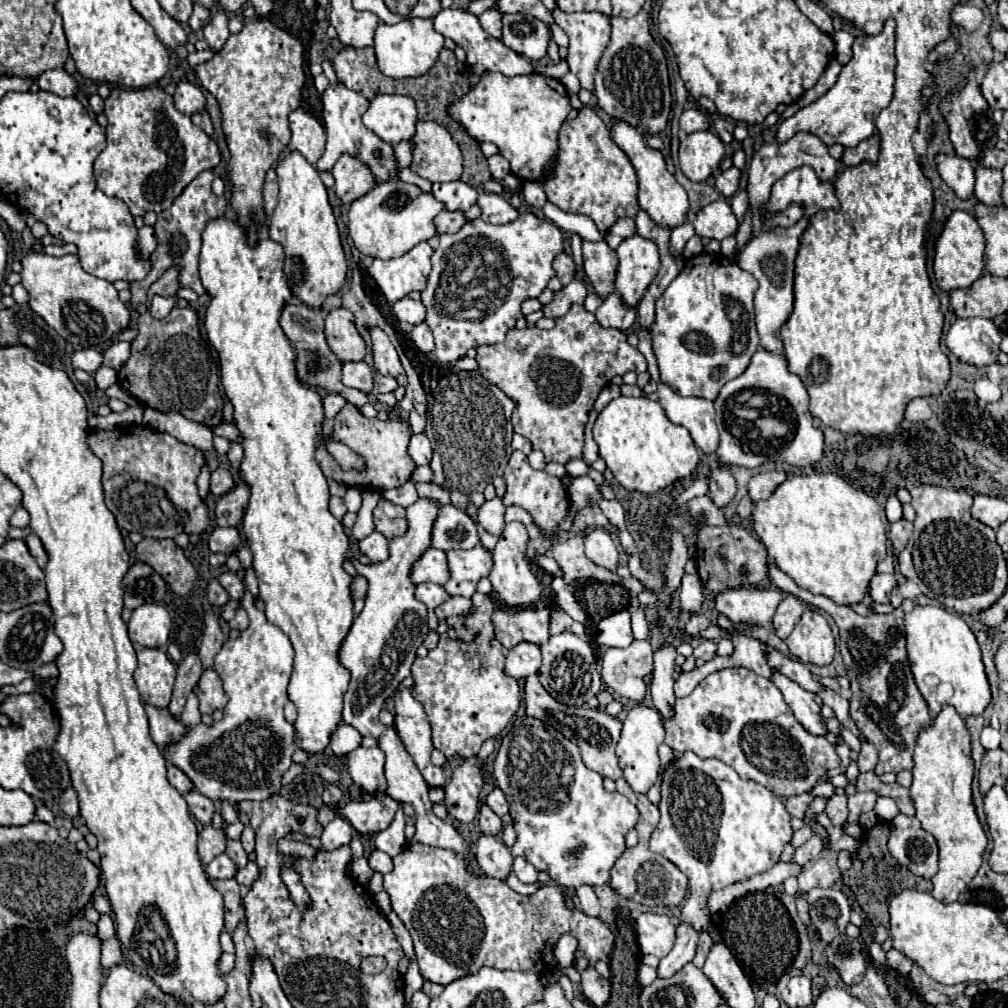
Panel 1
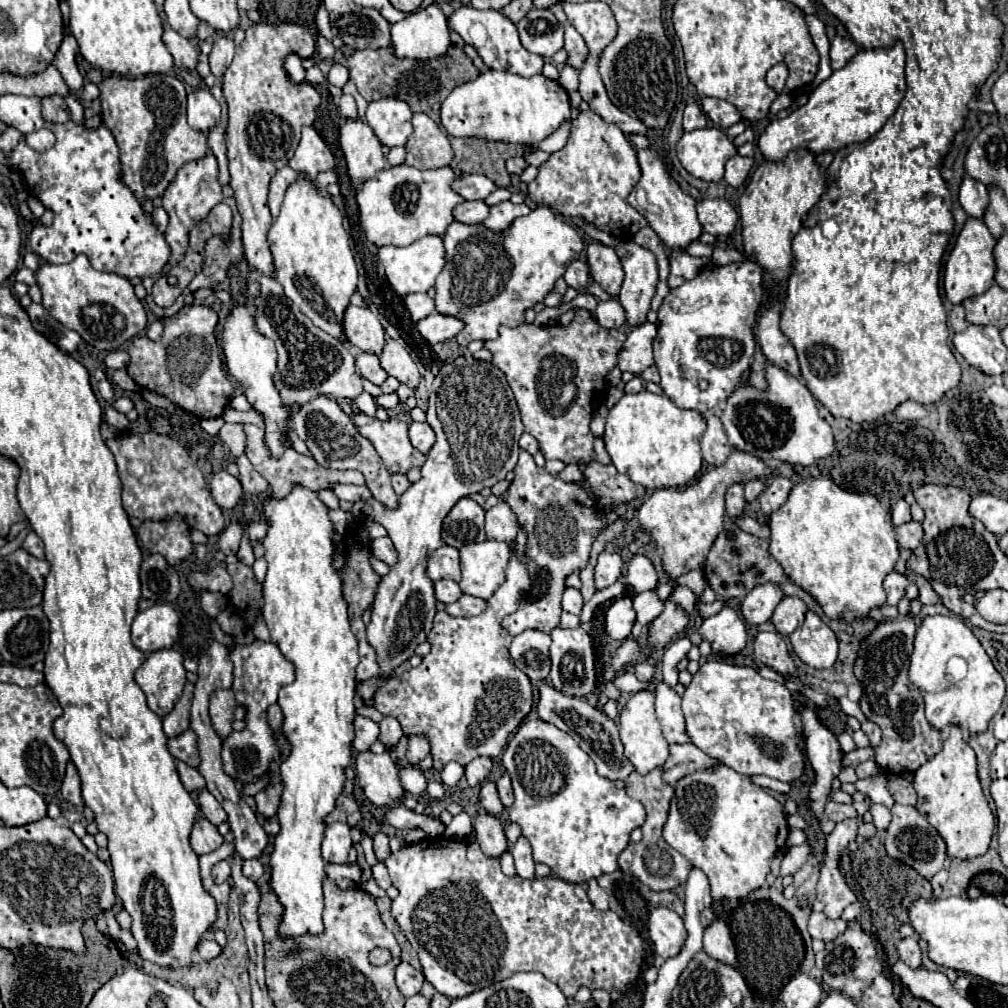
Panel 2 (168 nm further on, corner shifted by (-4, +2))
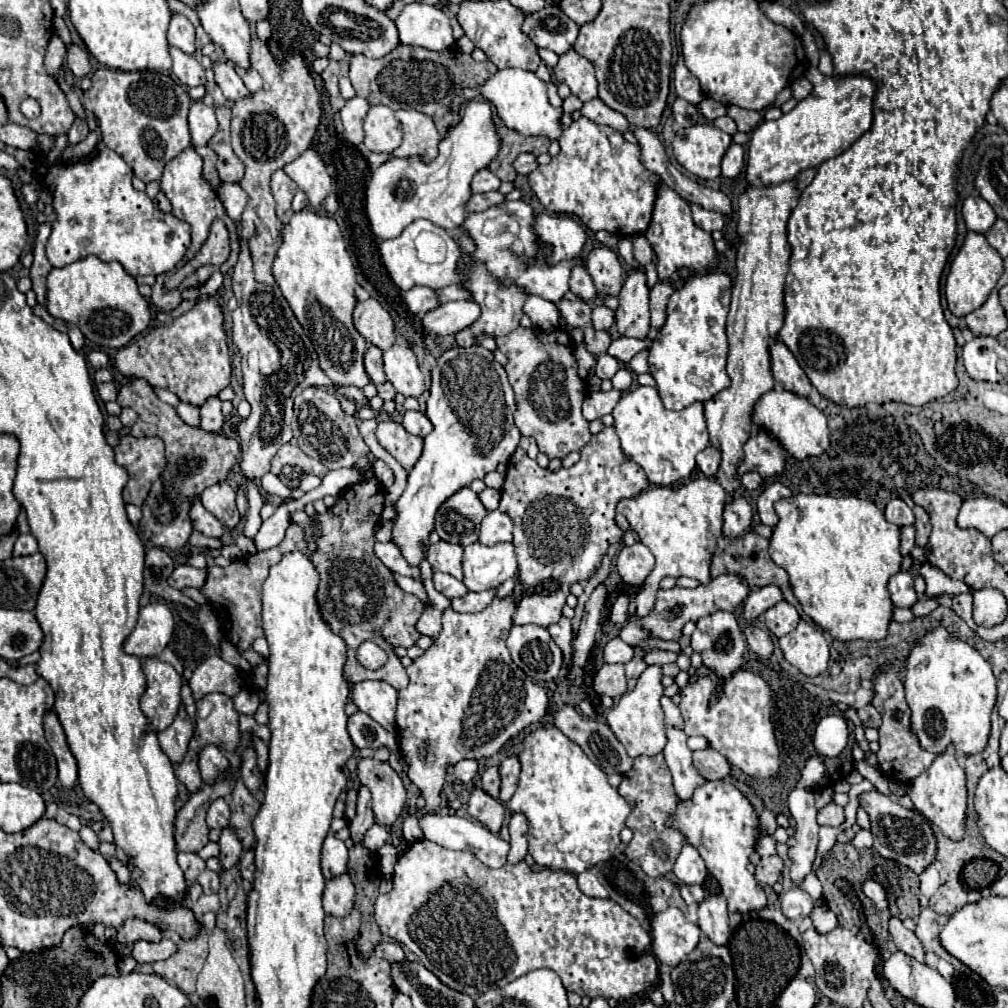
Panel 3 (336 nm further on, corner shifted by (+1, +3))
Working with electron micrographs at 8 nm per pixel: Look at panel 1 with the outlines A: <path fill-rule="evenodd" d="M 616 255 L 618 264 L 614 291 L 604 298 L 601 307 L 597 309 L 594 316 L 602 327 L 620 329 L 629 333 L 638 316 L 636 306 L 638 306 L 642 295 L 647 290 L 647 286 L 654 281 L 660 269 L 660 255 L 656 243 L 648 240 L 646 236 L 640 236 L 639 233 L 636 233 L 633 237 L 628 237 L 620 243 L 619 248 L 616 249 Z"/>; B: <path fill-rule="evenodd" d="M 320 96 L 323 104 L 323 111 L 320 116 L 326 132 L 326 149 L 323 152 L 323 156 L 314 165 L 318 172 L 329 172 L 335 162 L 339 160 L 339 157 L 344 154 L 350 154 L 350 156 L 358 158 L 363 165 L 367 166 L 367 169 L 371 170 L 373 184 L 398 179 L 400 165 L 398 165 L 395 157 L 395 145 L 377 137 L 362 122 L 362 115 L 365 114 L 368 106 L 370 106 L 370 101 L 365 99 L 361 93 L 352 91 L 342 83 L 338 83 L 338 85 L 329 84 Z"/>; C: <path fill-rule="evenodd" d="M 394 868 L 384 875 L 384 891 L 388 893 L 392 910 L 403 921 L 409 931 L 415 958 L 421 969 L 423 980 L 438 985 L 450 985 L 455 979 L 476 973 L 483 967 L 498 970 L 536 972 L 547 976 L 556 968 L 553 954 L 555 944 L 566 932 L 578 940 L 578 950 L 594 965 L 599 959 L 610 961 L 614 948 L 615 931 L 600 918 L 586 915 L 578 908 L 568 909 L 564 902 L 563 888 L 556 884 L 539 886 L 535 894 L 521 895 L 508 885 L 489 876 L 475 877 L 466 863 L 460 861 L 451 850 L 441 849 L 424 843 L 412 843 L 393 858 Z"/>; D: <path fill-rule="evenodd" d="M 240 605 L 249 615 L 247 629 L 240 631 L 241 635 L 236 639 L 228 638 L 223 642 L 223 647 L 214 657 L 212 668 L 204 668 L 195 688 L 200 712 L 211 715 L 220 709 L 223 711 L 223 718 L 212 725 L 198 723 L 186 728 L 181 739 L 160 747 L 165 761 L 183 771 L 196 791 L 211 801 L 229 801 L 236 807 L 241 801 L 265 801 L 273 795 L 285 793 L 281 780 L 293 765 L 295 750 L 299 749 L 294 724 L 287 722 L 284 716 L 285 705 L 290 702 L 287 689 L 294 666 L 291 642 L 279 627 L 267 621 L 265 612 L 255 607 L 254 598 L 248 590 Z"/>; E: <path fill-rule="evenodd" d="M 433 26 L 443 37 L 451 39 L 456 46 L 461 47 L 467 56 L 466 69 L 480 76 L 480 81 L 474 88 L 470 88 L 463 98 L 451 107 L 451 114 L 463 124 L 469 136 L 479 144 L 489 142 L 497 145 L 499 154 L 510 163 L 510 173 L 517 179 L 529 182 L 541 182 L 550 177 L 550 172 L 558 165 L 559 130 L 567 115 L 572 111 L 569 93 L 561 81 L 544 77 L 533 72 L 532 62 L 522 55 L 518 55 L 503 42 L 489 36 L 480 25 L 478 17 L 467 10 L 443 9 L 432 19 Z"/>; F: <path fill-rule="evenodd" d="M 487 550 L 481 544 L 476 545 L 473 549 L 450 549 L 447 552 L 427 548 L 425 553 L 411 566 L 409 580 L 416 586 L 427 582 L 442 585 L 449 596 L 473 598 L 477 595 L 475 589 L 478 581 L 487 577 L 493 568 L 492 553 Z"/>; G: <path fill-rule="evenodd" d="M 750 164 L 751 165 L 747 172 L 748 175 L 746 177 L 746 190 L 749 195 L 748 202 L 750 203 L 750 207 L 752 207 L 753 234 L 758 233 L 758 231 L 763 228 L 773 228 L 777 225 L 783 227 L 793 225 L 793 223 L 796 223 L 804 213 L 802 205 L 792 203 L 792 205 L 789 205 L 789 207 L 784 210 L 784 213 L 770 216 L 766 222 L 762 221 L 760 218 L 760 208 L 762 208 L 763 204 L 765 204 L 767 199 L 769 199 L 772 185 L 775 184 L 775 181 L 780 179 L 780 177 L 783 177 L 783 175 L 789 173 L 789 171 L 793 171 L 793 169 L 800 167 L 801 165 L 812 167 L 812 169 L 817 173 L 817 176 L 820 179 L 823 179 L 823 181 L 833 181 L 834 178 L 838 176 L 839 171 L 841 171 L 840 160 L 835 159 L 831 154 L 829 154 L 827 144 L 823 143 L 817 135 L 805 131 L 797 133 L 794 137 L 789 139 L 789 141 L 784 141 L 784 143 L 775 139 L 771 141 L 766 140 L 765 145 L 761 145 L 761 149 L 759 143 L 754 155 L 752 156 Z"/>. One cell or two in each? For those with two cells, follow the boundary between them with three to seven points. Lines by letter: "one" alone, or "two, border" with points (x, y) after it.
A: two, border (614, 290), (619, 293), (620, 298), (625, 304), (635, 307)
B: one
C: one
D: two, border (212, 667), (222, 681), (222, 688), (227, 698), (222, 710)
E: two, border (532, 72), (509, 76), (499, 71), (486, 71), (479, 75)
F: two, border (446, 552), (447, 579), (442, 586)
G: one

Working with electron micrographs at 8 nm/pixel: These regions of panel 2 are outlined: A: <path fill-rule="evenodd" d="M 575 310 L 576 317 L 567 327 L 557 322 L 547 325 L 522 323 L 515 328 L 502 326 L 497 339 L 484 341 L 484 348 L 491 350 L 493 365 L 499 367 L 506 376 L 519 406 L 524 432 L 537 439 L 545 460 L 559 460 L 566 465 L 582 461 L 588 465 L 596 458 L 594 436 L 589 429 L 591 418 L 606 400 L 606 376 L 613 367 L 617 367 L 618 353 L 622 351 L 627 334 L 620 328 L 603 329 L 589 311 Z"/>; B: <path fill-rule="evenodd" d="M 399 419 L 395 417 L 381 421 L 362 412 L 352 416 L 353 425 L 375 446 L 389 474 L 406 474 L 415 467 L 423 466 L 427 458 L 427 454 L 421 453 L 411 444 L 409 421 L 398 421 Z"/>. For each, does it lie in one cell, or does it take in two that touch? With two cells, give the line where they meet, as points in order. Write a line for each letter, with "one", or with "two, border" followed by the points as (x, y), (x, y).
A: one
B: one

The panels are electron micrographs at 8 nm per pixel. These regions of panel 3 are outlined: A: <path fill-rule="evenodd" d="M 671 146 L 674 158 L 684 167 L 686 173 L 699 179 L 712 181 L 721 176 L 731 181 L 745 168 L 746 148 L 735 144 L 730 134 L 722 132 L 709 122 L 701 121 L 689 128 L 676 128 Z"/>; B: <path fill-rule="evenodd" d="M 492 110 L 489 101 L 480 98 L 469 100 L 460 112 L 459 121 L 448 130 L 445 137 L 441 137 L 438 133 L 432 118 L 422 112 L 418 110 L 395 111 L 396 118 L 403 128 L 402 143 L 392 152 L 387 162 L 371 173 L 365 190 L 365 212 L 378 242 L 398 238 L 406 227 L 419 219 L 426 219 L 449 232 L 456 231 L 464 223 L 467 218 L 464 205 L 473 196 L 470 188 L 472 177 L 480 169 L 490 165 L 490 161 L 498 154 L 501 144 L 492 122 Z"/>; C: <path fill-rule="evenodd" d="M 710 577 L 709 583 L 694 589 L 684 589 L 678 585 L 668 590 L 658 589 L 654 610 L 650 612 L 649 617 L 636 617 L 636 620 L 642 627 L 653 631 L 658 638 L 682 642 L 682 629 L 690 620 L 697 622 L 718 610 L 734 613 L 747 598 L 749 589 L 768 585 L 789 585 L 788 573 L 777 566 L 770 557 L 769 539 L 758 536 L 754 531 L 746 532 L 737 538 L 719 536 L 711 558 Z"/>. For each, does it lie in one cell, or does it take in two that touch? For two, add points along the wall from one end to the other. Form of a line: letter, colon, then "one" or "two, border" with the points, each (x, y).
A: two, border (733, 141), (721, 157), (721, 175)
B: two, border (443, 137), (439, 141), (438, 151), (430, 159), (426, 160), (418, 156), (391, 157)
C: two, border (711, 579), (718, 575), (734, 574), (749, 588)

